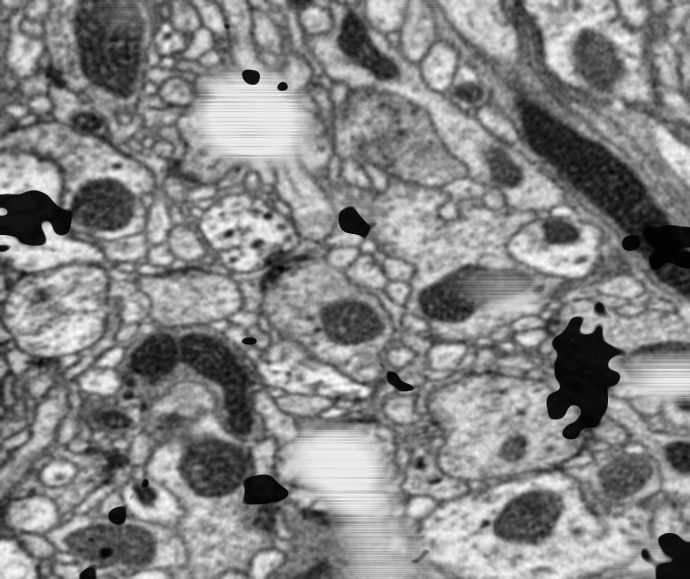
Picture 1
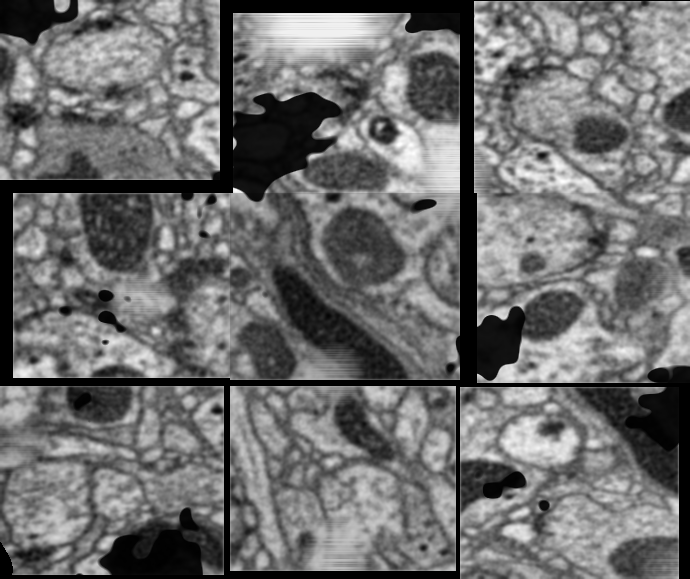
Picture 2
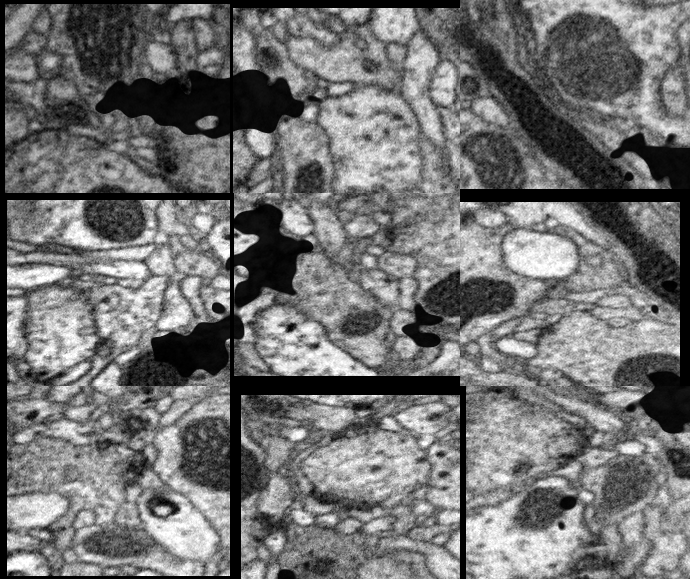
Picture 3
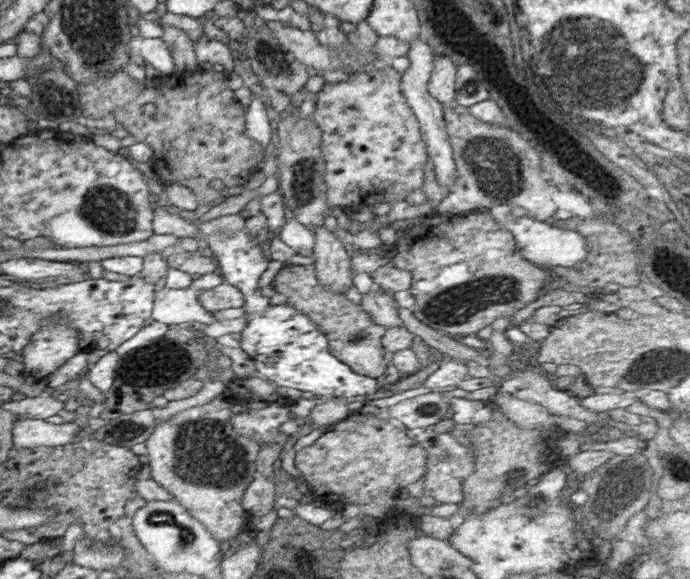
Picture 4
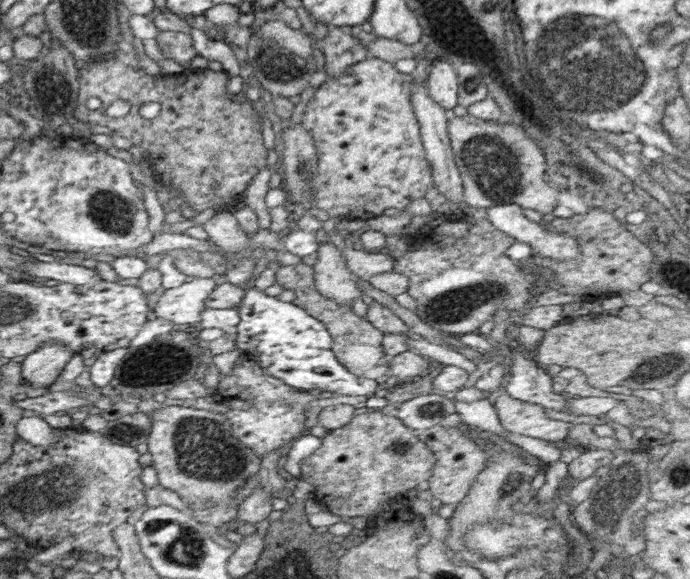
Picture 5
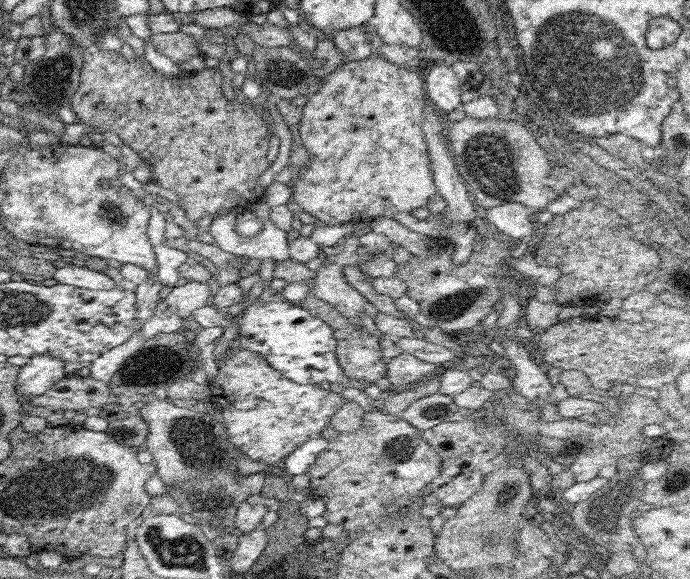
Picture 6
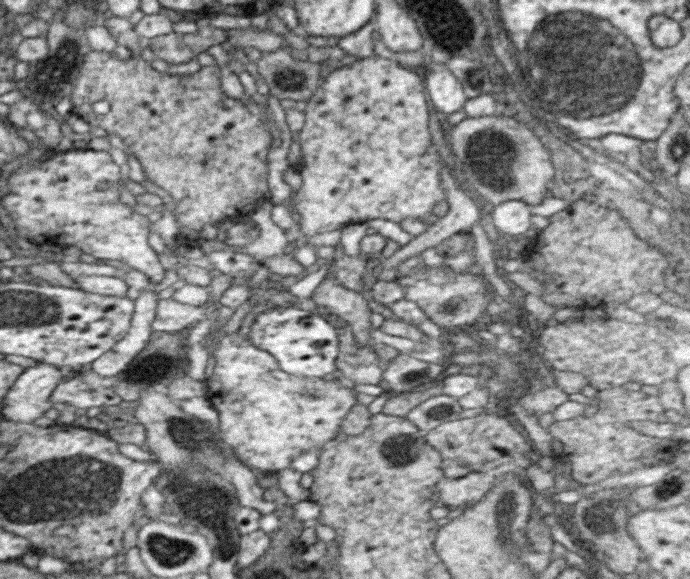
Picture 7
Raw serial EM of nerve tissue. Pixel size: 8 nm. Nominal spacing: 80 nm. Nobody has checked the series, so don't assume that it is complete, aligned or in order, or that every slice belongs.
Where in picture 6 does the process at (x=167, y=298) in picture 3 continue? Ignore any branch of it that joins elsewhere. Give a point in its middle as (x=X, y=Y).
(x=184, y=300)

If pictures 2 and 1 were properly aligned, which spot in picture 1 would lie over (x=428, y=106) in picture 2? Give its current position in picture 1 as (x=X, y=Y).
(x=196, y=479)

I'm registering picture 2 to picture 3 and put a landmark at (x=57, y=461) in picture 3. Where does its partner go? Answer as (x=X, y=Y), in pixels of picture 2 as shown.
(x=282, y=91)

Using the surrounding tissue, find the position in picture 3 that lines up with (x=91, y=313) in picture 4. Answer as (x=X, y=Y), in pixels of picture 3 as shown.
(x=98, y=319)

